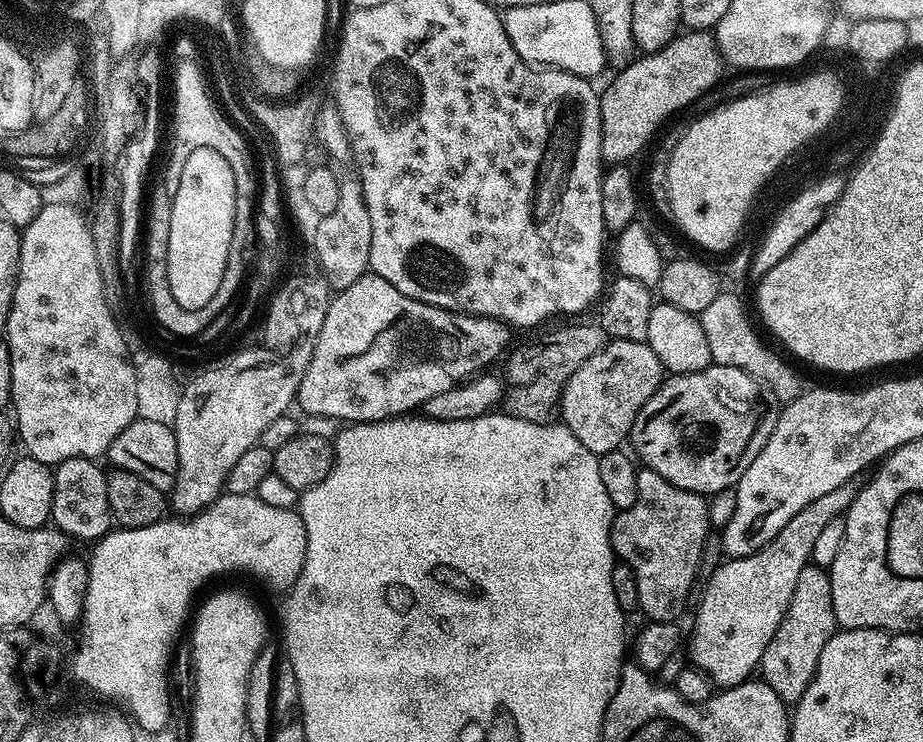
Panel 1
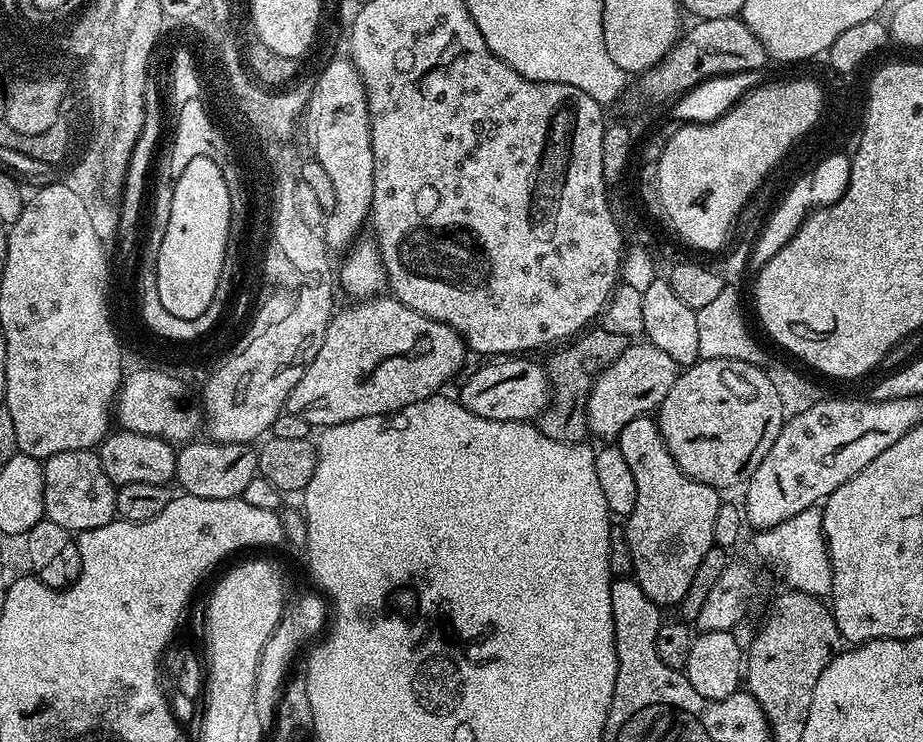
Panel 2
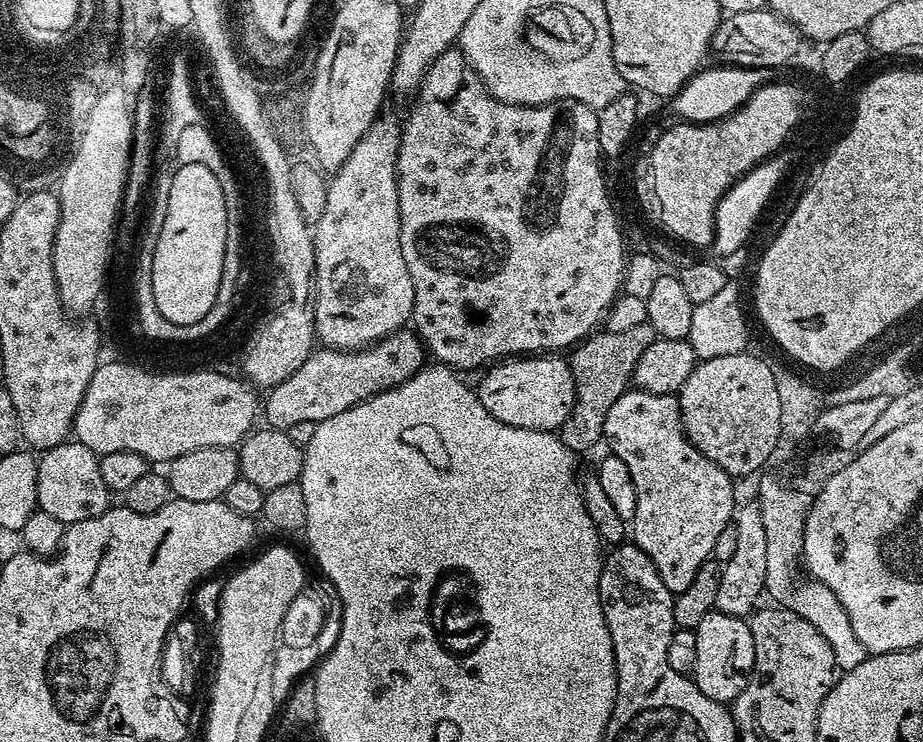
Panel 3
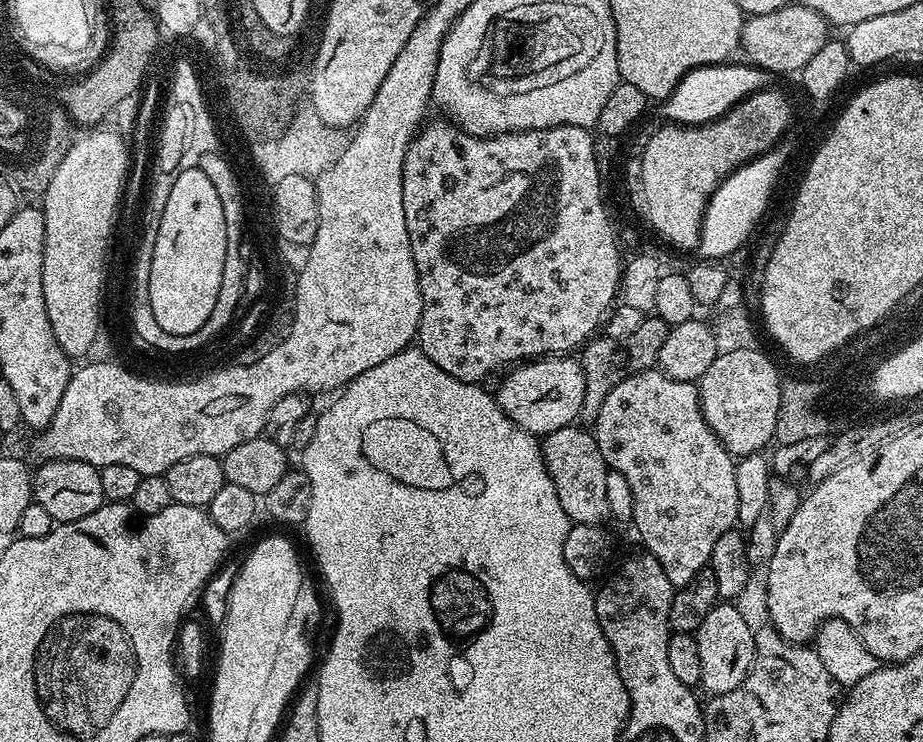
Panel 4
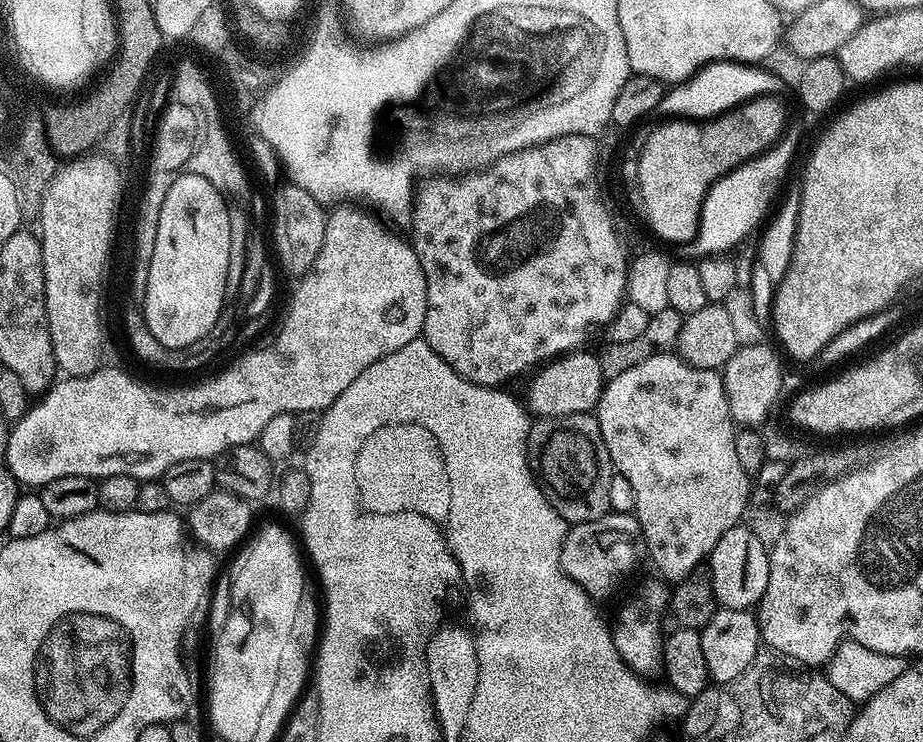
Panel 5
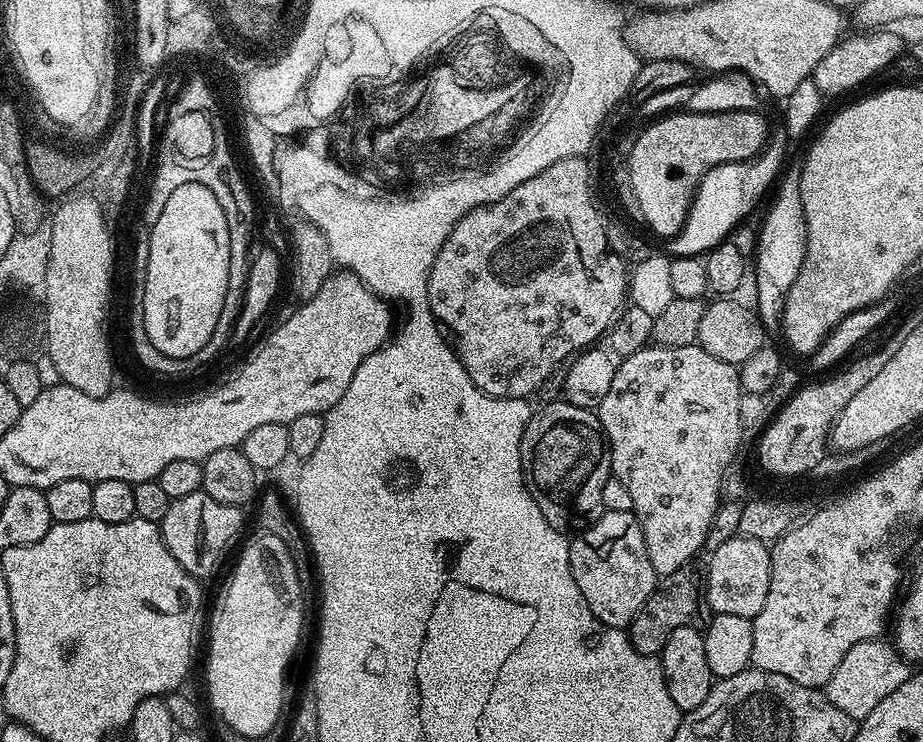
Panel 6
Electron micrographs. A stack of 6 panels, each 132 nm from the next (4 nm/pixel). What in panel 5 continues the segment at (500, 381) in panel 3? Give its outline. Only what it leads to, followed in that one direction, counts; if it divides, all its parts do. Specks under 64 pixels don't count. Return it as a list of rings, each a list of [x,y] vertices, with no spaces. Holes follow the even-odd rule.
[[[573,350],[559,358],[553,358],[535,373],[537,376],[533,378],[532,385],[528,388],[526,404],[537,417],[565,416],[592,412],[595,409],[600,395],[604,392],[606,377],[600,365],[599,355],[591,356],[584,351]]]

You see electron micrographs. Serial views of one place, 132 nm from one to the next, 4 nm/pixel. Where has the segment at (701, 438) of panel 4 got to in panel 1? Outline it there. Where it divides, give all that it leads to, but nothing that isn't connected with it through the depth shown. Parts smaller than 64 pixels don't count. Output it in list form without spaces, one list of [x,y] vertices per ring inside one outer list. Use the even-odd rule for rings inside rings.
[[[641,467],[636,477],[638,498],[634,498],[634,506],[617,511],[612,521],[612,551],[634,570],[639,611],[644,611],[649,621],[675,621],[676,615],[685,611],[704,540],[710,534],[708,502],[699,492],[682,490],[649,468]]]

